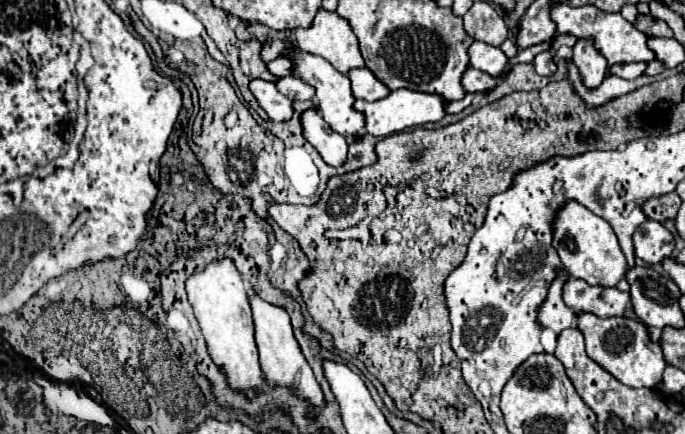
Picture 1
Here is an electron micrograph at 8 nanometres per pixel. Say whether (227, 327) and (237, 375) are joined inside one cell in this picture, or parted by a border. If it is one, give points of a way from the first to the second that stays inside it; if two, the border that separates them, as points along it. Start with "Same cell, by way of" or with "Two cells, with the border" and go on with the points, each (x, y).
Same cell, by way of (232, 351)

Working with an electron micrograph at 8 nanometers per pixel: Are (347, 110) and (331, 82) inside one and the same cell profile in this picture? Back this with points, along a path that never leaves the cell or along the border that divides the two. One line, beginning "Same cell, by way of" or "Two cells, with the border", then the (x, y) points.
Same cell, by way of (335, 95)

